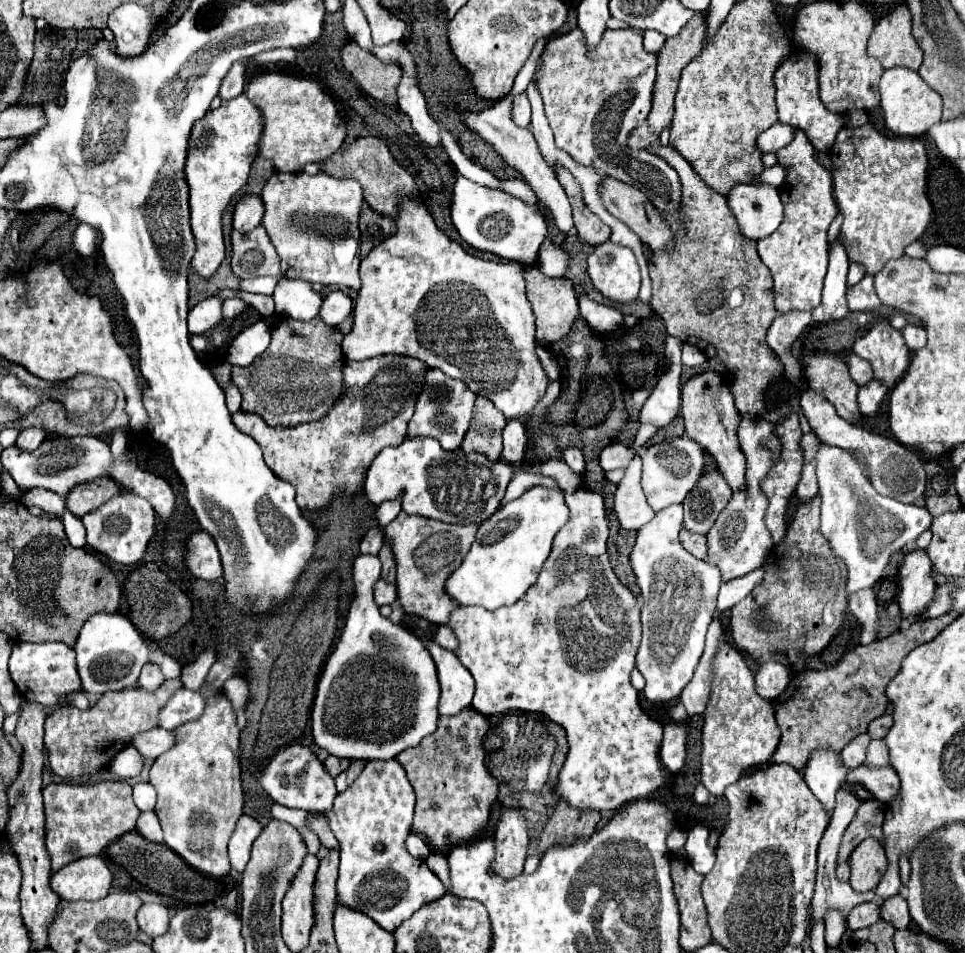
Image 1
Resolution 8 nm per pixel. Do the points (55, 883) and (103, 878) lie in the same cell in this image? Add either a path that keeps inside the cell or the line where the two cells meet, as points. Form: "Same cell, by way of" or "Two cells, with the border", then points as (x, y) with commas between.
Same cell, by way of (80, 883)

